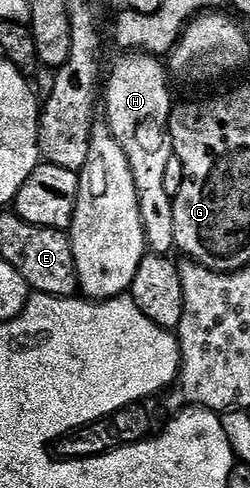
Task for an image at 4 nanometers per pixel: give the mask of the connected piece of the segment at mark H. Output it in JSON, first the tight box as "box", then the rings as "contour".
{"box":[103,53,175,255],"contour":[[[125,53],[120,57],[122,59],[114,65],[113,72],[107,75],[109,85],[103,89],[103,109],[105,107],[107,111],[111,133],[123,147],[135,177],[139,213],[148,250],[155,255],[169,255],[175,247],[175,217],[173,199],[167,197],[163,176],[167,174],[167,161],[171,161],[174,155],[169,132],[169,118],[175,106],[175,98],[169,92],[171,75],[158,56]]]}

